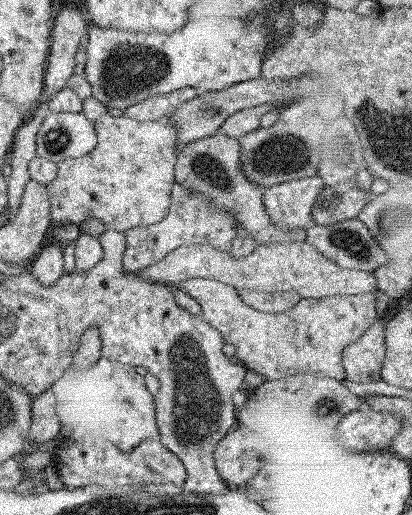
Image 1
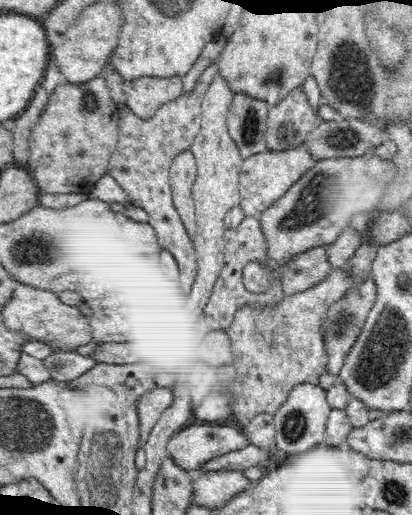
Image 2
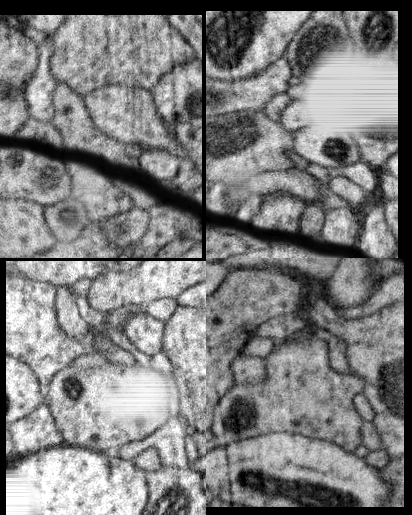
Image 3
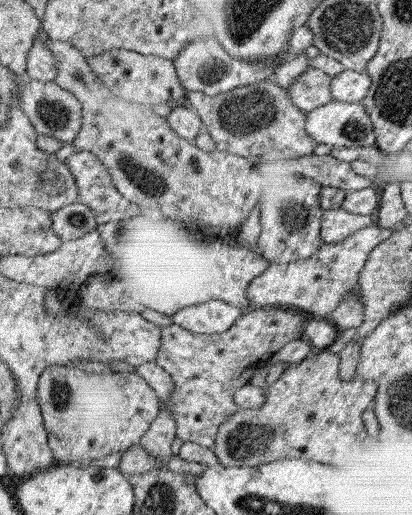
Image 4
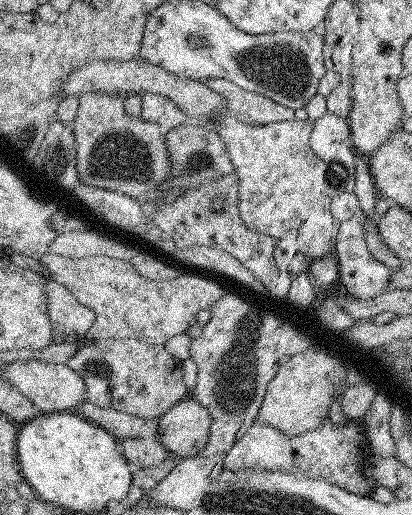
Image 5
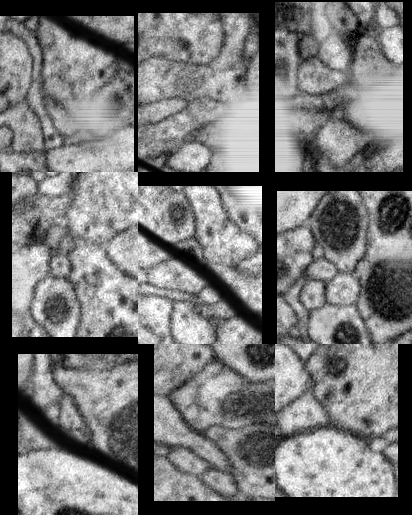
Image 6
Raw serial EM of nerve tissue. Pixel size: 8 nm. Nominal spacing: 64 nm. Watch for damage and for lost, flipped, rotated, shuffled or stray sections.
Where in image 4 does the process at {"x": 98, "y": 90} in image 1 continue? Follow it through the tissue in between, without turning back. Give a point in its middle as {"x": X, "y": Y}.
{"x": 205, "y": 64}

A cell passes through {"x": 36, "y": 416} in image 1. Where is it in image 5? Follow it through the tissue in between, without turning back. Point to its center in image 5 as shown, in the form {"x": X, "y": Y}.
{"x": 377, "y": 425}

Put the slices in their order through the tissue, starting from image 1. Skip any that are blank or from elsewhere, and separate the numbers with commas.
1, 5, 2, 6, 3, 4

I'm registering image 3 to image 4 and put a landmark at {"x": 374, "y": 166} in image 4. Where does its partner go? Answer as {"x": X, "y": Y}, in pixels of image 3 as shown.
{"x": 355, "y": 183}

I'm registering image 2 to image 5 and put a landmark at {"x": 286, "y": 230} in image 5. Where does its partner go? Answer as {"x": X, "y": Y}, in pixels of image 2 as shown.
{"x": 228, "y": 348}

